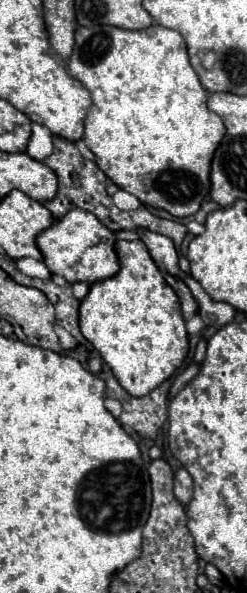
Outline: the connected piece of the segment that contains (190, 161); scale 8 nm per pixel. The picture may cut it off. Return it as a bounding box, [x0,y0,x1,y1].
[70,24,226,218]

